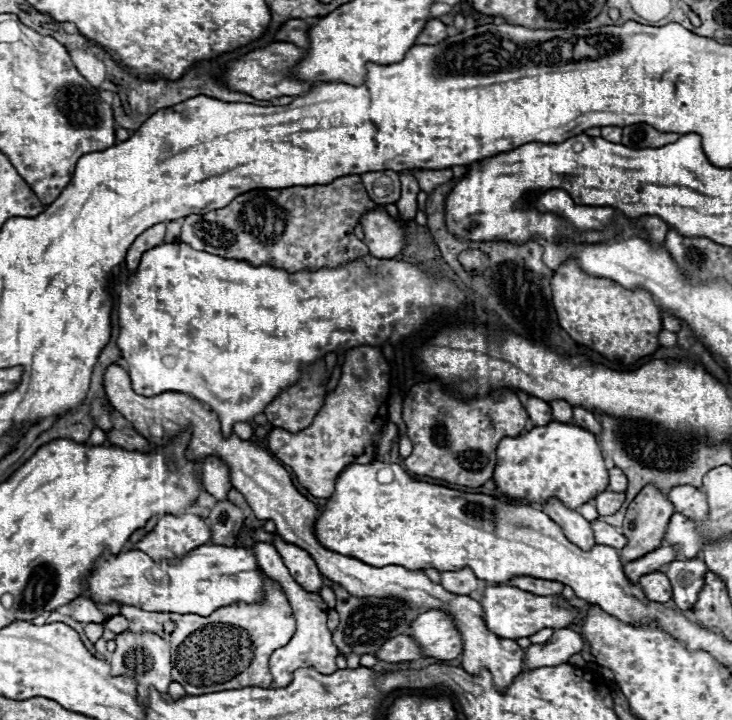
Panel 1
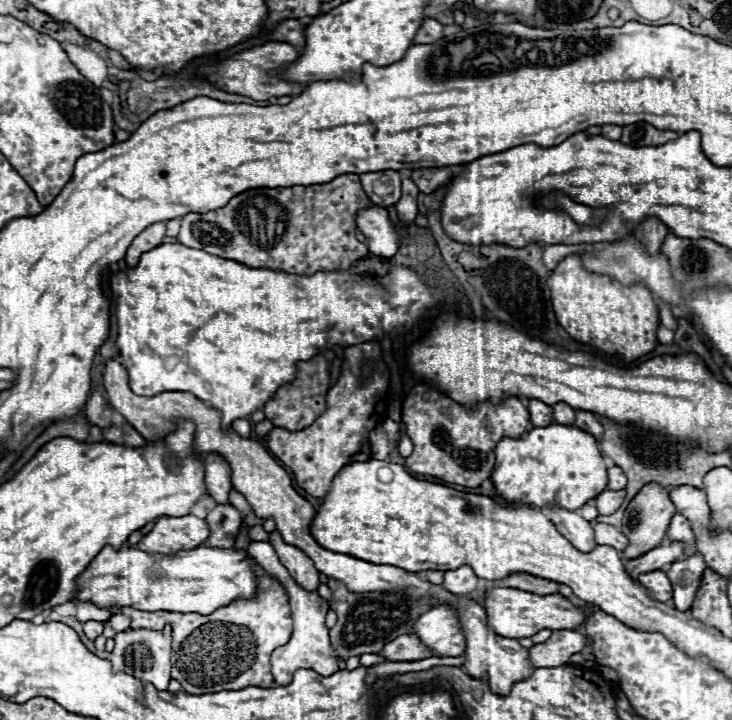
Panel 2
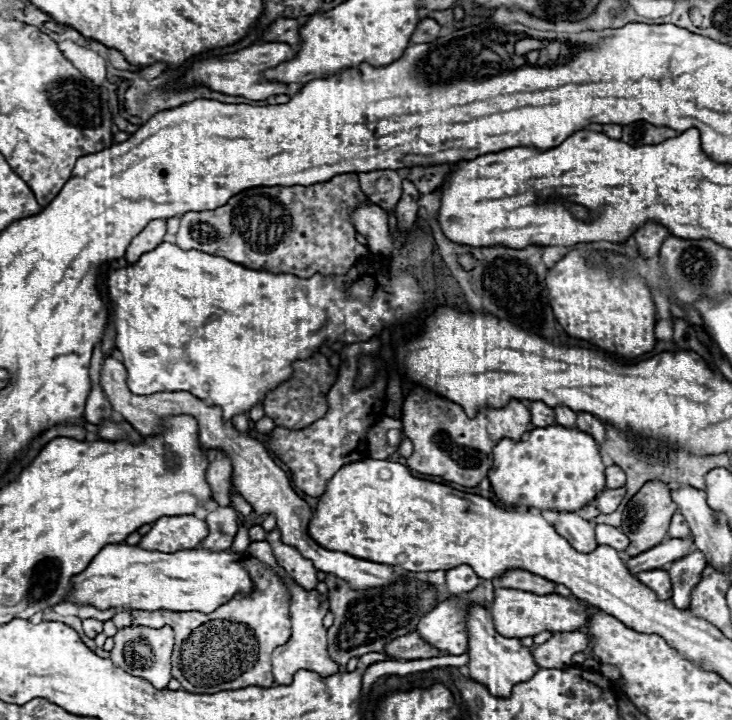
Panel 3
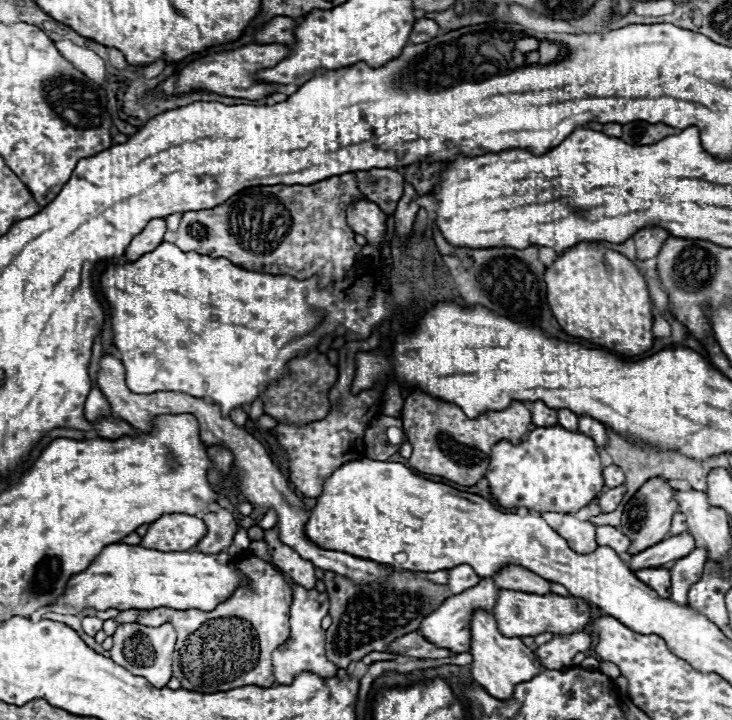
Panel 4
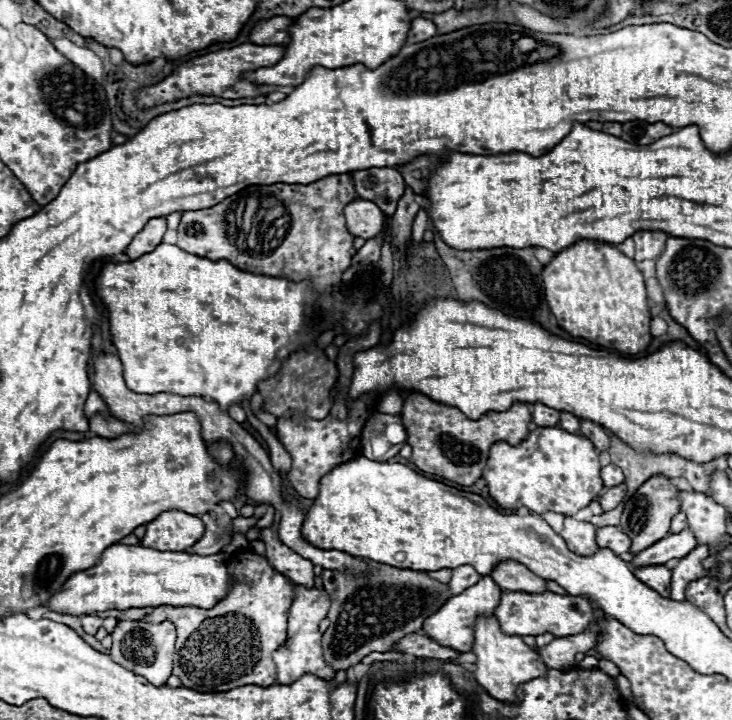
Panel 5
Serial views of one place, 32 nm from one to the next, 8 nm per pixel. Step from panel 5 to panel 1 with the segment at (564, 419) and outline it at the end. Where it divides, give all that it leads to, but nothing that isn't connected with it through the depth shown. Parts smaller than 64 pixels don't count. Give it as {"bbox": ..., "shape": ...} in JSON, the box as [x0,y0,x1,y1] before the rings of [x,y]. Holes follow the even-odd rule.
{"bbox":[550,400,572,424],"shape":[[[556,400],[550,406],[552,406],[552,414],[554,414],[556,422],[566,422],[566,424],[572,422],[572,406],[568,402]]]}

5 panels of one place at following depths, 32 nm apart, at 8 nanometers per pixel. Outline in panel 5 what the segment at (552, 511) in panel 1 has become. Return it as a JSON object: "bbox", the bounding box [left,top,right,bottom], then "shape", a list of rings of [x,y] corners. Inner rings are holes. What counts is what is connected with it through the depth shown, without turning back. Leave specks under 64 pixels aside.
{"bbox":[560,516,598,556],"shape":[[[566,516],[560,536],[566,540],[570,550],[574,550],[580,556],[590,556],[598,552],[596,530],[598,528],[592,526],[590,522],[582,522],[582,520],[574,520],[572,516]]]}

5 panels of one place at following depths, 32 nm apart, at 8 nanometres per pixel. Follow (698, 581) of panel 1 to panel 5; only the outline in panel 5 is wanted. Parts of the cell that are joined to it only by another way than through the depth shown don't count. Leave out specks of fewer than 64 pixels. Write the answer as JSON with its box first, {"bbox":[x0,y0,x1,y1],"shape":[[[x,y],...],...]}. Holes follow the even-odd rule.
{"bbox":[670,546,710,600],"shape":[[[696,546],[688,556],[684,556],[678,566],[672,570],[672,584],[670,584],[670,598],[672,600],[686,600],[684,590],[692,580],[698,580],[704,576],[702,568],[702,558],[710,554],[708,546]]]}

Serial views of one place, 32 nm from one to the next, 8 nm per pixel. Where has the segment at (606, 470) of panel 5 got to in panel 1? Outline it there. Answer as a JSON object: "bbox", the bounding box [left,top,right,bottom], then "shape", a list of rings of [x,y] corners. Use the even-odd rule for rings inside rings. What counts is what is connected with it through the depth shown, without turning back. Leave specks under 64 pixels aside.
{"bbox":[608,468,626,492],"shape":[[[612,468],[610,470],[608,490],[618,490],[618,492],[624,492],[626,490],[626,476],[624,476],[622,470],[618,470],[618,468]]]}

